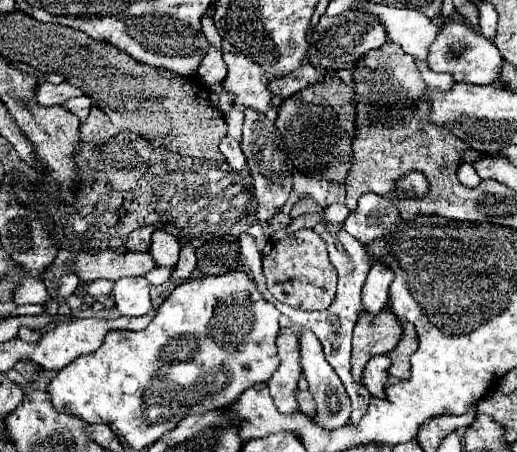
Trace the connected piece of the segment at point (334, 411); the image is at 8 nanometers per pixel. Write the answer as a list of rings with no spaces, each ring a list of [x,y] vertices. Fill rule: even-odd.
[[[302,327],[298,343],[300,343],[302,375],[306,377],[306,381],[310,385],[310,393],[316,399],[316,405],[318,405],[318,419],[316,419],[316,423],[320,427],[324,427],[324,429],[338,429],[338,427],[346,425],[348,419],[350,419],[350,399],[348,399],[348,395],[346,395],[346,391],[342,387],[342,381],[338,379],[338,375],[334,375],[334,369],[324,359],[324,351],[322,351],[320,341],[316,339],[316,335],[310,329]]]

